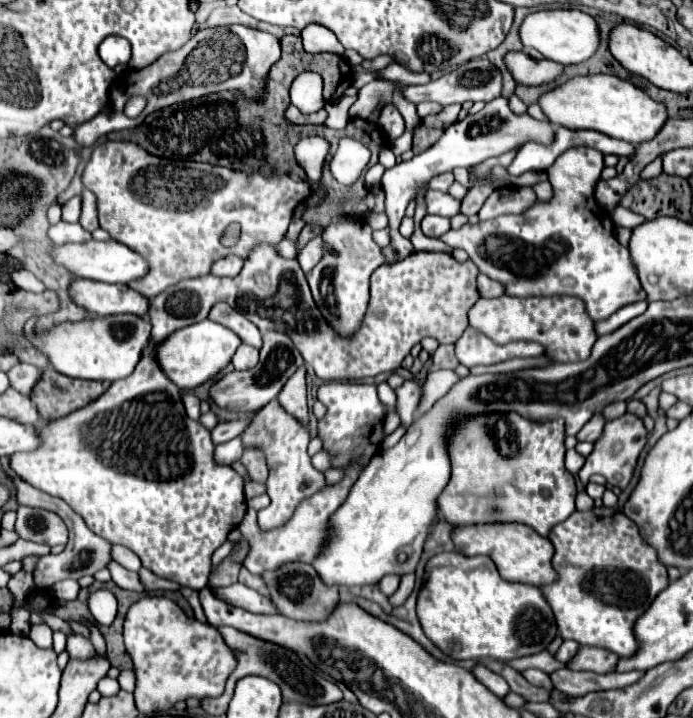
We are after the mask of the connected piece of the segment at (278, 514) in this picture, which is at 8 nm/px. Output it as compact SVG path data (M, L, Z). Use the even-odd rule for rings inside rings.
M277 400L265 404L251 420L251 426L241 434L243 446L259 446L267 456L269 466L269 478L267 478L267 494L271 498L271 504L263 510L259 510L259 526L263 532L283 526L301 500L311 498L319 490L327 488L325 474L315 470L311 464L311 456L307 454L309 444L309 430L305 430L293 416L289 416Z

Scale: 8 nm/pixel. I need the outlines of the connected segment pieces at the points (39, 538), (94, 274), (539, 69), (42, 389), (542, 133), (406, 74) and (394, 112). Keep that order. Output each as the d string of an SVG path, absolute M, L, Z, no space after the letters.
M21 506L17 510L17 524L15 530L21 538L31 542L41 542L47 546L65 546L69 530L65 522L49 510L41 508L25 508Z
M91 240L83 244L63 244L63 246L55 246L51 250L51 256L57 264L65 266L69 272L73 272L79 278L99 280L109 284L129 284L137 278L143 278L149 272L149 264L145 262L145 258L141 258L141 254L133 252L131 248L127 248L117 240L107 240L107 242Z
M509 52L505 56L507 68L513 74L513 78L519 84L525 86L541 86L541 84L549 84L553 80L557 80L565 66L553 60L533 60L529 54L525 52Z
M49 368L43 372L43 378L31 392L31 400L37 406L43 420L53 422L61 416L67 416L91 402L95 402L111 382L89 382L67 378L57 370Z
M501 96L493 102L489 102L481 112L469 114L465 120L455 122L453 126L449 126L449 130L445 130L443 136L429 150L425 150L423 154L417 154L411 160L399 162L393 168L385 170L385 174L381 178L381 188L385 192L385 204L389 208L389 228L391 228L391 238L393 238L391 246L385 248L385 258L387 258L385 264L399 262L415 250L413 244L399 234L399 224L405 216L405 210L407 210L409 202L417 200L419 188L427 186L433 176L443 174L443 172L451 172L457 166L463 166L463 168L477 166L483 160L499 156L499 154L507 152L515 146L521 146L529 140L551 142L551 138L553 138L553 126L549 122L533 120L529 114L523 114L523 116L513 114L511 108L509 108L509 100Z
M393 62L385 70L381 70L381 76L385 80L391 80L391 82L401 82L403 86L407 86L407 84L427 84L431 80L427 72L413 72L399 62Z
M388 104L382 110L379 117L379 126L381 126L381 130L383 130L383 134L387 136L389 142L393 142L395 138L399 138L405 131L403 117L393 104Z

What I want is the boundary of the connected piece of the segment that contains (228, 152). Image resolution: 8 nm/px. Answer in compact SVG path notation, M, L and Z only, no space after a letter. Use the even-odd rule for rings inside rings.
M283 36L281 38L281 50L283 50L283 54L281 54L281 58L271 66L271 70L269 70L269 76L267 76L267 80L265 80L265 86L263 86L263 96L261 96L261 100L247 100L241 92L217 92L217 94L211 94L211 96L205 96L205 98L195 98L195 100L189 100L189 102L183 102L183 104L173 104L173 106L169 106L169 108L165 108L165 110L159 110L159 112L153 112L153 114L149 114L147 118L145 118L145 122L141 124L141 126L137 126L137 128L133 128L133 130L125 130L125 132L113 132L113 134L109 134L107 138L109 140L127 140L127 142L133 142L133 144L137 144L137 146L141 146L143 150L147 150L149 154L153 154L153 156L159 156L159 158L181 158L181 160L197 160L197 162L209 162L209 164L217 164L217 166L231 166L231 168L239 168L239 170L261 170L261 174L273 174L273 172L279 173L288 173L289 175L294 175L302 179L306 179L309 183L318 183L311 182L306 176L303 177L304 170L301 166L299 166L299 162L295 160L295 146L297 146L297 142L301 140L301 138L305 138L305 136L321 136L321 138L325 138L327 142L330 143L330 153L328 154L328 159L332 158L335 150L337 150L337 140L339 140L339 136L359 136L359 138L363 138L363 144L369 148L371 151L370 161L367 165L367 168L370 168L378 163L379 157L379 146L385 142L383 138L381 138L381 132L379 132L379 126L377 124L367 124L365 122L365 130L359 126L359 124L355 124L355 122L351 122L345 130L331 130L331 128L327 128L327 126L307 126L307 130L299 130L299 126L291 126L287 120L283 120L283 112L285 112L285 108L289 106L289 86L291 86L291 82L301 74L301 70L303 72L319 72L321 74L321 78L323 78L323 84L325 84L325 88L323 88L323 98L337 98L337 96L343 96L345 90L351 85L351 81L353 81L353 74L351 67L346 63L346 68L341 68L341 56L337 56L337 54L329 54L329 52L323 52L323 54L309 54L309 52L305 52L303 50L303 44L301 44L301 38L299 36Z

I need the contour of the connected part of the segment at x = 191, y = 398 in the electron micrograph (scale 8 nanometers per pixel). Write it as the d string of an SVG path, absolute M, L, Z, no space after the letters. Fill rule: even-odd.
M183 394L183 404L185 404L185 410L189 414L189 418L197 420L199 418L199 398L195 394Z

